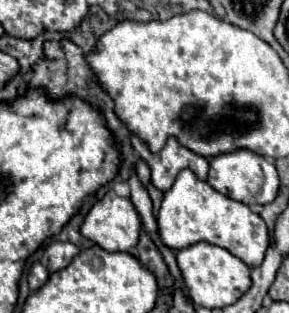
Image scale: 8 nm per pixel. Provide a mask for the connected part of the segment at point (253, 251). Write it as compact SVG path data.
M182 169L174 185L164 193L162 207L158 211L158 229L162 243L170 249L184 249L198 241L208 241L228 249L250 267L262 263L270 243L266 223L258 213L254 213L248 205L218 193L206 181L200 181L190 169Z

